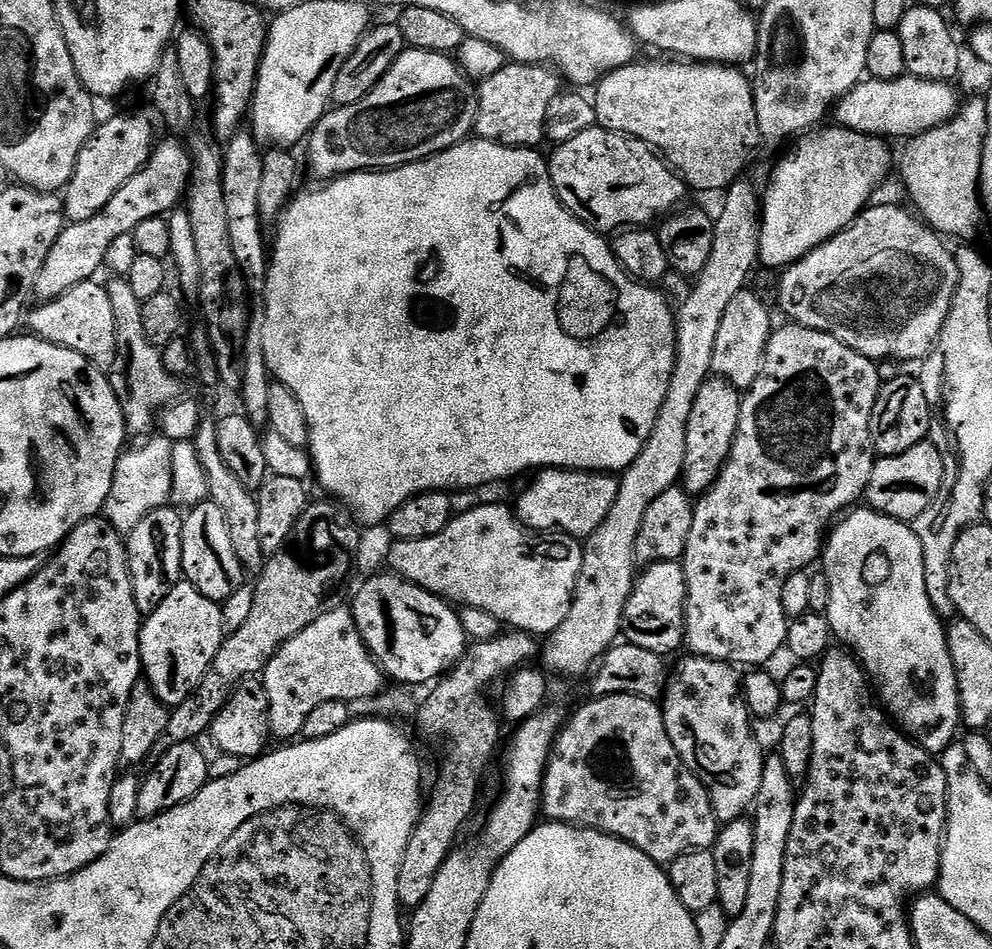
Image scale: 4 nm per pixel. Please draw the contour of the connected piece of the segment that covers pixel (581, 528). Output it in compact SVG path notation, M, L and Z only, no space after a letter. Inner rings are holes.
M546 468L514 503L516 519L536 534L560 533L587 538L602 526L602 518L610 514L614 498L618 498L619 479L612 474L574 472L567 468Z

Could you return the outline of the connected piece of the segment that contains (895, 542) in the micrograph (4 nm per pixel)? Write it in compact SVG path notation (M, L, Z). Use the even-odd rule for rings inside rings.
M867 506L860 507L849 511L829 531L826 537L826 543L822 553L822 565L824 564L822 575L828 579L828 589L830 590L830 606L826 613L828 624L832 627L833 637L837 641L841 640L845 644L841 645L845 649L851 650L856 659L859 660L860 667L864 669L871 687L878 693L879 703L886 709L887 715L899 725L904 735L915 740L927 752L943 754L947 752L948 747L957 739L956 727L959 729L962 724L960 718L960 695L958 694L958 684L956 682L956 675L954 674L954 662L950 658L950 650L948 649L948 634L945 621L934 610L934 606L926 594L926 570L922 562L922 546L918 542L916 533L912 531L911 527L905 521L884 516L880 512L872 511Z

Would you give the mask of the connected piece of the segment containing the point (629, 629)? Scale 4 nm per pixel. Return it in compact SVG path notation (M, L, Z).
M663 560L657 564L649 564L637 575L636 584L632 587L630 598L626 602L626 610L622 610L623 639L634 646L642 646L642 650L650 650L654 654L668 658L671 652L684 648L684 603L686 602L686 582L684 569L675 560Z

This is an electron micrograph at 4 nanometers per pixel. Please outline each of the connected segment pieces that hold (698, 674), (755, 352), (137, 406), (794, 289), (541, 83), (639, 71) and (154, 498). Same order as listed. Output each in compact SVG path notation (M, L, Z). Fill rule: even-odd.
M689 655L688 660L684 660L680 664L680 669L671 673L670 679L662 693L662 719L664 722L664 729L668 731L670 742L674 742L674 746L678 750L678 754L682 758L682 762L688 769L695 774L698 779L704 784L708 790L708 797L712 803L712 809L716 815L717 821L727 822L729 820L739 820L745 815L744 812L753 807L756 802L756 795L758 794L758 786L762 786L762 770L764 769L764 762L766 759L766 752L760 749L758 741L752 737L752 724L748 707L744 705L744 698L742 695L742 676L733 665L723 664L717 660L707 660L701 656Z
M751 290L734 294L726 314L722 314L722 326L718 326L718 339L714 342L712 376L730 382L738 389L746 390L754 386L762 370L764 351L772 337L774 323L768 308Z
M112 278L109 281L106 287L114 309L116 335L116 361L110 370L112 388L124 415L127 435L144 438L157 427L161 411L181 395L181 381L166 370L161 349L155 348L146 338L142 330L142 300L134 295L130 282L126 278Z
M876 204L864 209L851 228L844 229L798 262L783 269L780 308L793 324L813 328L838 338L850 350L877 362L923 361L936 347L942 326L952 309L958 282L953 249L947 248L939 232L896 204Z
M505 63L494 78L486 78L479 81L476 93L476 127L475 135L481 140L489 140L495 144L504 144L508 148L539 149L540 143L545 143L546 129L548 127L548 111L550 102L554 102L556 96L561 95L562 80L553 69L538 64Z
M633 62L622 66L618 70L608 73L603 80L595 85L594 103L596 105L596 122L599 127L607 132L618 132L633 140L641 140L649 148L655 150L666 161L669 168L673 169L677 176L684 181L689 189L696 192L723 193L731 184L736 183L745 175L744 167L756 148L756 143L761 143L762 137L758 130L758 118L754 110L754 94L752 93L752 80L744 77L739 67L725 66L723 64L705 64L703 62L672 62L676 64L640 64Z
M159 434L147 437L137 448L125 447L114 466L114 482L110 482L110 494L104 503L103 519L108 521L115 532L127 534L150 514L159 508L169 507L172 499L172 465L173 441Z

